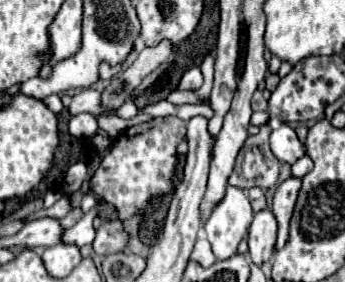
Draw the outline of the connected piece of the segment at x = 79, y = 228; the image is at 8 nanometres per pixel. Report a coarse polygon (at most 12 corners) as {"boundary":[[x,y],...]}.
{"boundary":[[97,211],[85,213],[75,227],[63,233],[63,243],[79,247],[93,243],[93,219]]}

